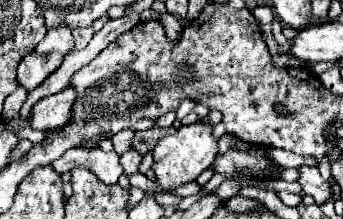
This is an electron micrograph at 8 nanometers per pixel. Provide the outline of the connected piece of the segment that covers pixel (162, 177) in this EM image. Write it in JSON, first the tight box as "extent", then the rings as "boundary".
{"extent":[152,122,218,192],"boundary":[[[194,122],[190,126],[182,126],[174,134],[160,138],[154,148],[152,170],[156,174],[156,184],[164,192],[174,192],[174,188],[196,180],[206,168],[210,168],[216,154],[218,142],[212,138],[212,126],[208,122]]]}

